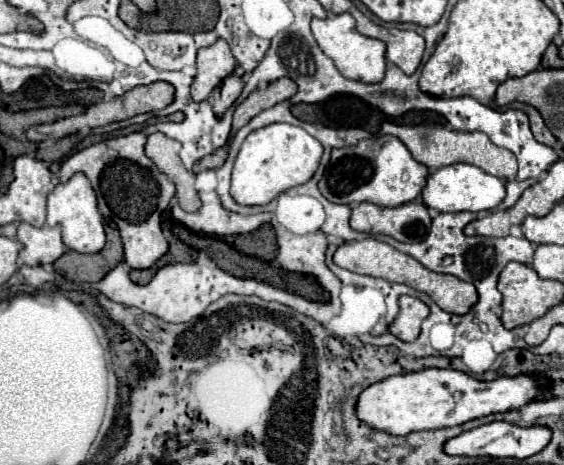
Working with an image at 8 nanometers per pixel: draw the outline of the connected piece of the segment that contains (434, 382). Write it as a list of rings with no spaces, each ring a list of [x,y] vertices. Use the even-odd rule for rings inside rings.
[[[425,368],[419,372],[389,376],[367,386],[357,398],[355,414],[373,430],[393,436],[407,436],[419,430],[457,426],[487,414],[521,408],[541,394],[541,384],[545,384],[545,380],[537,376],[503,376],[491,382],[481,382],[457,370]]]

